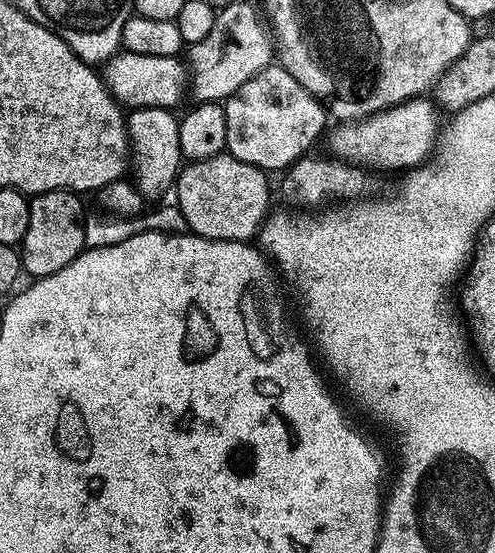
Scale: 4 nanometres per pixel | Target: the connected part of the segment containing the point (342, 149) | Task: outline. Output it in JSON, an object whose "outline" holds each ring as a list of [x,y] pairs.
{"outline":[[[418,96],[368,114],[366,118],[338,121],[337,127],[334,130],[332,127],[327,134],[329,150],[333,153],[330,155],[353,168],[366,166],[369,170],[404,172],[426,161],[427,155],[434,149],[435,135],[439,130],[436,113],[438,111],[428,99]]]}

